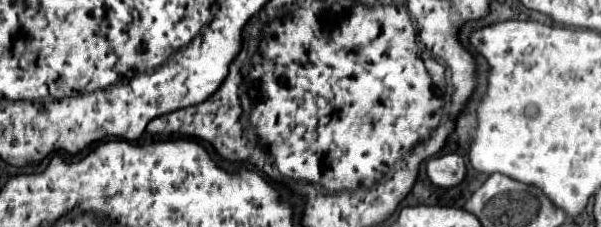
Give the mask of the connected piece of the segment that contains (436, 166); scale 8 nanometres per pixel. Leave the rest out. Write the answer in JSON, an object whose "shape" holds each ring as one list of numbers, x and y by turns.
{"shape":[[456,153,452,155,442,155,442,157,434,157,428,161,426,165,428,169,428,177,434,185,438,187,456,187,464,181,466,177,466,165,464,159]]}

